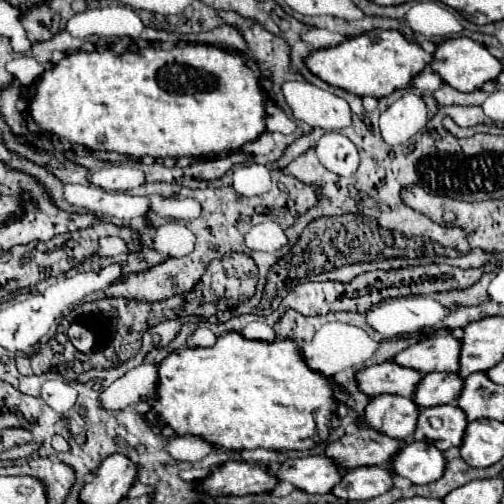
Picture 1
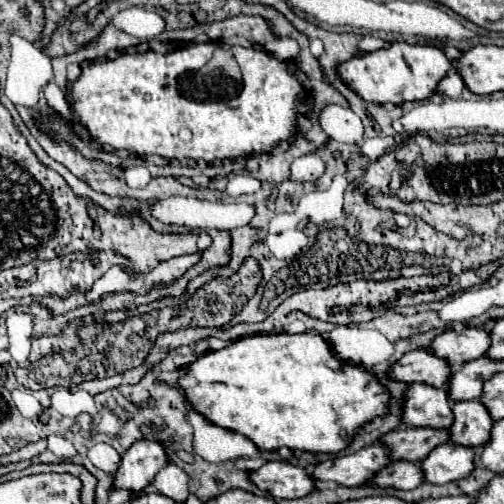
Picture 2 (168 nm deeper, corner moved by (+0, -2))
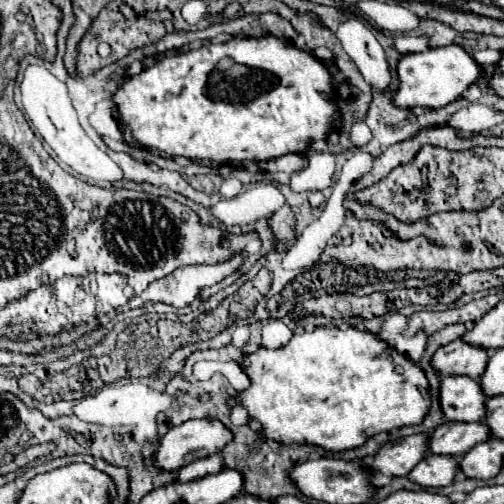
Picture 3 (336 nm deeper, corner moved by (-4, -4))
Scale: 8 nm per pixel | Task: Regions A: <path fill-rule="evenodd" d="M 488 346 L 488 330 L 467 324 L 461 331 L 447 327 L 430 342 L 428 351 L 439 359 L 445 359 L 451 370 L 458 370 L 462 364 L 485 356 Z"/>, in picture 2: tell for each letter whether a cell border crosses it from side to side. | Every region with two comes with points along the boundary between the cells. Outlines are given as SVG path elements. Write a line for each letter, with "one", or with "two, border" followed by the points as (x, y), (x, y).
A: one

